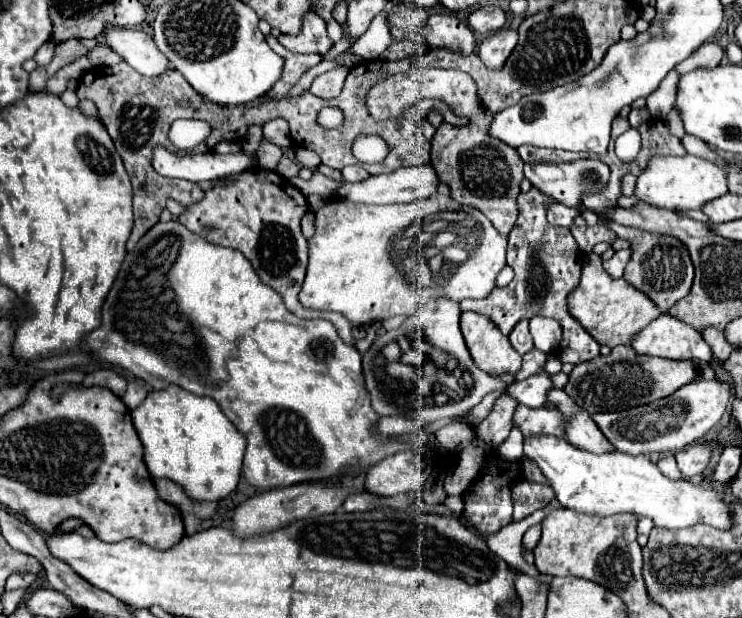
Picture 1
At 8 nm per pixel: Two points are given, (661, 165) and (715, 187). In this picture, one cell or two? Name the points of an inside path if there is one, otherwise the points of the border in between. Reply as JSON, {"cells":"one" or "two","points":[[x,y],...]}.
{"cells":"one","points":[[705,184]]}

